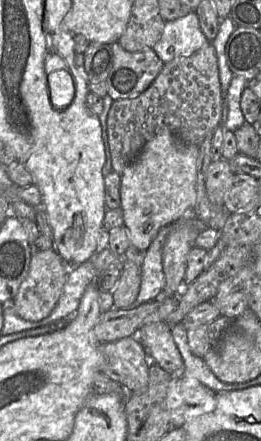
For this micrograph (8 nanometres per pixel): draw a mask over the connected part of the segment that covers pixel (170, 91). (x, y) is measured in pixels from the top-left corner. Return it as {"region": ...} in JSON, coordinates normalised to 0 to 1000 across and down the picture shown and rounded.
{"region":[[[812,98],[785,100],[728,127],[667,132],[632,145],[582,190],[529,220],[433,229],[410,263],[410,308],[425,349],[425,372],[448,395],[506,370],[552,329],[621,293],[648,293],[709,324],[774,327],[785,313],[812,313],[847,281],[851,211],[824,111]]]}

